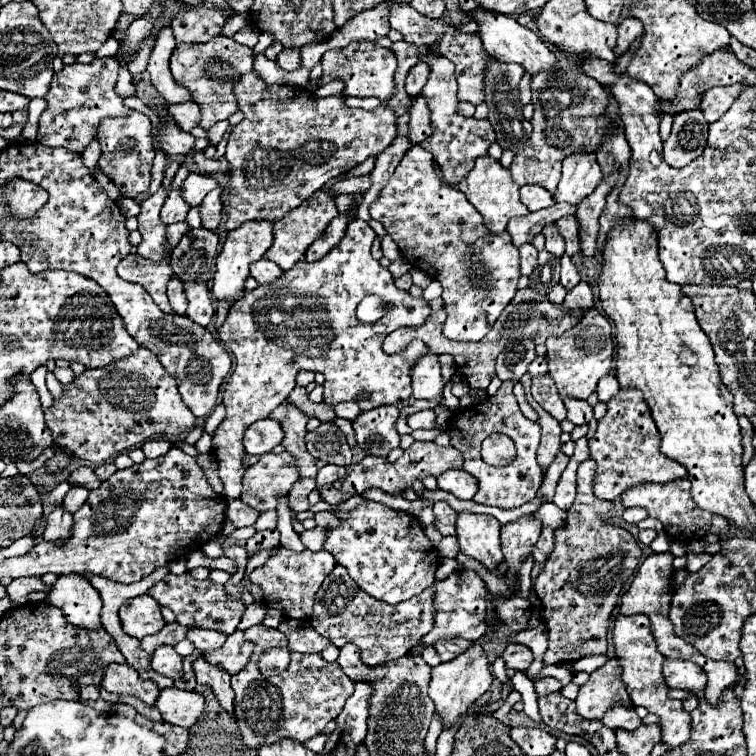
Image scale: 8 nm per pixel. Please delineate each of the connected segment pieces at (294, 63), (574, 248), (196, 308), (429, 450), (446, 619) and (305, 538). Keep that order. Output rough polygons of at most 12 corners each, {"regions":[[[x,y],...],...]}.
{"regions":[[[283,50],[277,66],[293,72],[301,66],[299,50]],[[575,215],[559,219],[563,225],[565,252],[579,254],[579,236]],[[185,284],[187,316],[199,326],[213,320],[205,284]],[[415,442],[399,462],[367,456],[343,480],[319,486],[329,504],[367,488],[401,496],[417,478],[461,468],[457,448]],[[473,570],[435,582],[433,630],[409,654],[443,638],[479,640],[485,582]],[[325,528],[305,530],[301,542],[317,552],[323,548]]]}

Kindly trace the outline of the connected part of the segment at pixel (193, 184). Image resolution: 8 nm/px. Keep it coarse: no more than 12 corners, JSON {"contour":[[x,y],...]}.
{"contour":[[189,174],[183,198],[189,206],[201,206],[217,180]]}

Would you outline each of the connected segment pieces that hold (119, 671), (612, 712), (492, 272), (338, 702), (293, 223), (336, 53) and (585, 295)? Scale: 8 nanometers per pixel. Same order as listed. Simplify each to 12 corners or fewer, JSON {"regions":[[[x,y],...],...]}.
{"regions":[[[129,664],[105,668],[101,686],[113,694],[131,694],[153,706],[155,682],[143,680]],[[613,706],[601,722],[609,728],[635,730],[641,718],[635,706]],[[415,144],[371,204],[443,286],[451,340],[513,300],[519,250]],[[263,624],[235,676],[235,720],[257,750],[323,732],[353,682],[321,654],[291,652],[265,678],[263,650],[287,646]],[[331,184],[275,222],[267,260],[289,270],[339,214]],[[365,42],[329,50],[321,84],[345,82],[345,96],[393,96],[397,60]],[[579,282],[563,302],[565,310],[591,310],[593,292]]]}

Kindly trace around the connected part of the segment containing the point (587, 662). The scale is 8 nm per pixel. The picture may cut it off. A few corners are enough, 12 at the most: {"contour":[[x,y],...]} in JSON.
{"contour":[[587,656],[573,662],[575,670],[591,674],[605,666],[607,656]]}

